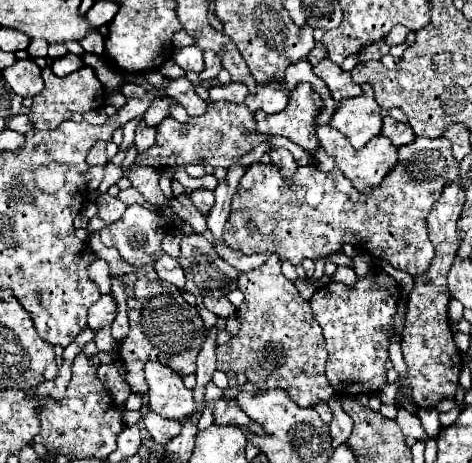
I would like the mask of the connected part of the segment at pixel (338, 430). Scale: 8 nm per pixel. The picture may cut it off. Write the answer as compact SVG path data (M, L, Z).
M332 395L328 399L328 405L332 409L332 423L330 423L330 435L332 435L332 445L338 447L342 445L348 437L350 437L350 431L352 431L352 421L350 417L344 413L342 405L340 405L340 397Z

